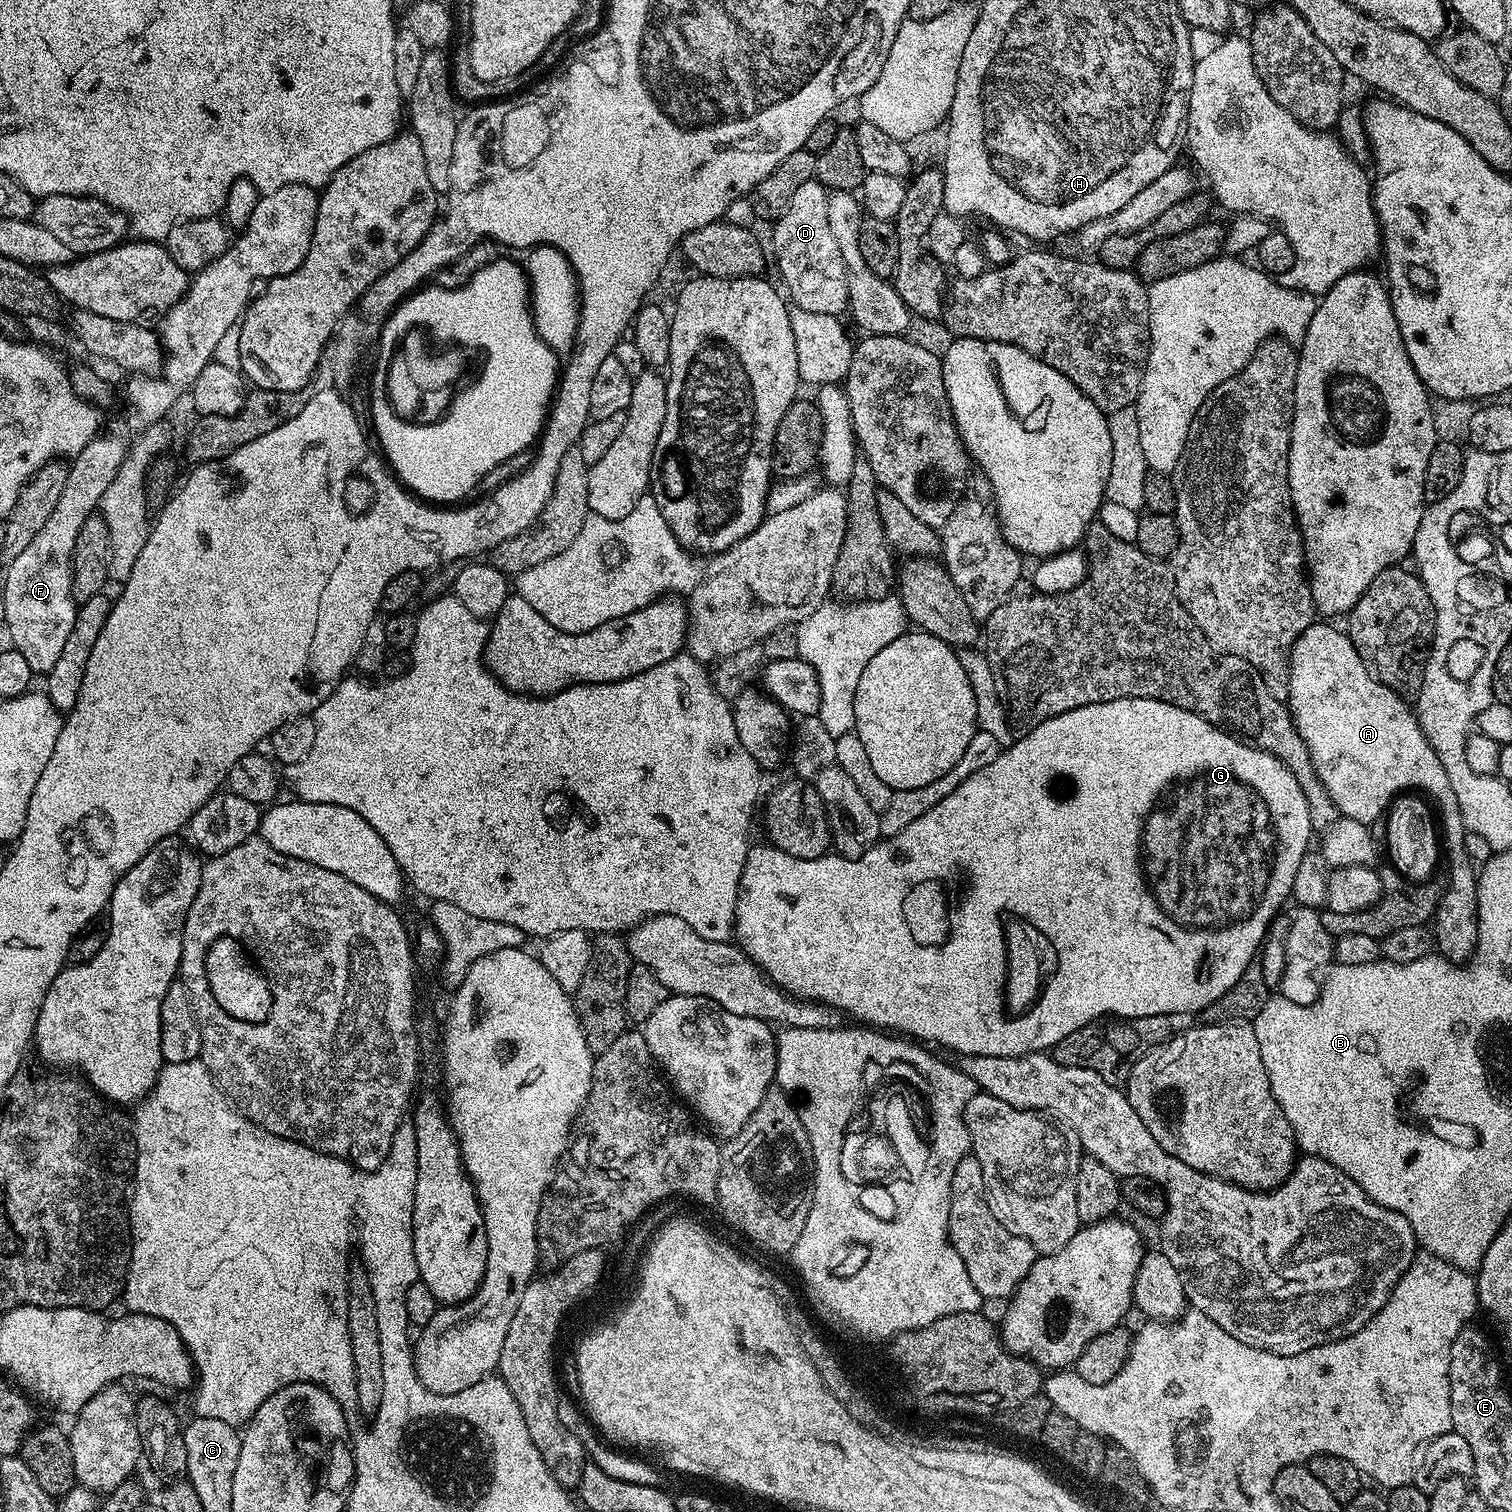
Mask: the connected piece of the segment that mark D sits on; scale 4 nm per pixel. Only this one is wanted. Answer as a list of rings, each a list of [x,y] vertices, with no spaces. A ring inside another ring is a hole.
[[[815,178],[798,186],[790,206],[786,206],[786,214],[775,221],[770,252],[776,255],[776,268],[788,287],[787,299],[795,307],[814,314],[840,316],[849,311],[848,275],[826,215],[828,193],[829,189]]]

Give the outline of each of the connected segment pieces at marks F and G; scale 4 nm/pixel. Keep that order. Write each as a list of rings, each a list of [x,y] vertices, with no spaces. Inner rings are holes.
[[[98,434],[94,437],[71,461],[68,481],[58,498],[58,506],[54,506],[54,514],[50,514],[46,526],[42,526],[42,530],[34,534],[34,542],[30,542],[30,546],[26,546],[22,554],[11,557],[12,565],[4,576],[2,594],[6,598],[6,618],[2,624],[3,627],[8,627],[8,636],[12,639],[11,647],[21,652],[34,674],[46,674],[54,670],[54,662],[58,662],[70,630],[74,630],[78,601],[72,596],[72,555],[76,549],[78,534],[84,523],[99,509],[101,498],[106,494],[106,490],[112,487],[122,462],[128,458],[129,441],[124,441],[120,436],[104,435]]]
[[[1118,698],[1118,699],[1117,699],[1117,700],[1115,700],[1115,701],[1114,701],[1114,702],[1098,702],[1098,703],[1097,703],[1097,704],[1091,704],[1091,705],[1090,705],[1090,706],[1082,706],[1082,707],[1081,707],[1081,708],[1075,708],[1075,709],[1074,709],[1074,710],[1070,710],[1070,711],[1069,711],[1069,712],[1067,712],[1067,713],[1066,713],[1066,714],[1058,714],[1058,715],[1057,715],[1057,716],[1055,716],[1055,717],[1054,717],[1054,718],[1050,718],[1050,719],[1049,719],[1049,720],[1047,720],[1047,721],[1046,721],[1046,722],[1042,722],[1042,726],[1034,726],[1034,730],[1030,730],[1030,731],[1029,731],[1029,732],[1025,732],[1025,733],[1023,733],[1023,735],[1021,735],[1021,736],[1020,736],[1020,737],[1019,737],[1019,738],[1016,738],[1016,739],[1013,739],[1013,741],[1012,741],[1012,743],[1011,743],[1011,744],[1009,744],[1009,745],[1007,745],[1007,747],[1005,747],[1005,748],[1004,748],[1004,749],[1003,749],[1003,750],[1002,750],[1002,751],[1001,751],[1001,752],[1000,752],[1000,753],[999,753],[999,754],[998,754],[998,758],[994,758],[994,762],[990,762],[990,766],[982,766],[982,770],[978,770],[978,771],[977,771],[977,772],[975,772],[975,773],[974,773],[974,774],[970,774],[970,775],[969,775],[969,776],[967,776],[967,778],[965,778],[965,779],[964,779],[964,781],[963,781],[963,782],[961,782],[961,783],[960,783],[960,785],[958,785],[958,787],[957,787],[957,788],[955,788],[955,790],[953,790],[953,792],[951,792],[951,793],[950,793],[950,795],[948,795],[948,796],[947,796],[947,797],[946,797],[946,798],[942,798],[942,802],[938,802],[938,803],[937,803],[937,804],[935,804],[935,805],[934,805],[934,806],[930,806],[930,810],[926,810],[926,814],[922,814],[922,818],[917,818],[917,819],[916,819],[916,821],[915,821],[915,822],[910,822],[910,826],[906,826],[906,830],[902,830],[902,831],[901,831],[901,832],[899,832],[899,833],[898,833],[898,834],[894,834],[894,835],[893,835],[893,836],[890,836],[890,837],[887,837],[887,839],[885,839],[885,840],[884,840],[884,841],[883,841],[883,842],[877,842],[877,843],[875,843],[875,844],[873,844],[873,845],[871,845],[871,846],[868,846],[868,847],[865,847],[865,848],[864,848],[864,849],[863,849],[863,850],[864,850],[864,851],[865,851],[865,852],[864,852],[864,853],[862,853],[862,854],[861,854],[861,856],[860,856],[860,857],[858,857],[858,858],[857,858],[857,860],[851,860],[851,858],[850,858],[850,857],[848,857],[848,856],[835,856],[835,854],[829,854],[829,855],[826,855],[826,856],[819,856],[819,857],[818,857],[818,858],[794,858],[794,857],[793,857],[793,856],[791,856],[791,855],[790,855],[790,854],[786,854],[786,853],[785,853],[785,852],[784,852],[784,851],[783,851],[783,850],[782,850],[782,849],[780,849],[780,848],[777,848],[777,847],[776,847],[776,845],[775,845],[775,844],[773,844],[773,843],[771,843],[771,842],[763,842],[763,843],[764,843],[764,844],[756,844],[756,843],[753,843],[753,844],[752,844],[752,845],[751,845],[751,847],[749,847],[749,850],[748,850],[748,857],[747,857],[747,858],[746,858],[746,862],[745,862],[745,863],[744,863],[744,869],[743,869],[743,870],[742,870],[742,878],[741,878],[741,879],[740,879],[740,889],[739,889],[739,890],[738,890],[738,898],[737,898],[737,899],[736,899],[736,923],[735,923],[735,925],[734,925],[734,928],[862,928],[862,930],[858,930],[858,932],[854,932],[854,950],[856,950],[856,956],[858,956],[858,962],[860,962],[860,1021],[859,1021],[859,1023],[860,1023],[860,1024],[861,1024],[861,1025],[864,1025],[864,1026],[871,1026],[871,1027],[872,1027],[872,1028],[873,1028],[873,1029],[876,1029],[876,1030],[887,1030],[887,1031],[888,1031],[888,1032],[889,1032],[889,1033],[892,1033],[892,1034],[901,1034],[901,1033],[900,1033],[900,1032],[905,1032],[905,1034],[906,1034],[906,1035],[908,1035],[908,1036],[905,1036],[905,1037],[908,1037],[908,1038],[911,1038],[911,1039],[912,1039],[912,1040],[913,1040],[913,1041],[916,1041],[916,1042],[925,1042],[925,1043],[926,1043],[926,1044],[927,1044],[927,1045],[930,1045],[930,1046],[933,1046],[933,1045],[932,1045],[932,1044],[941,1044],[941,1046],[942,1046],[942,1047],[944,1047],[944,1048],[949,1048],[949,1050],[950,1050],[950,1051],[952,1051],[952,1052],[958,1052],[958,1053],[959,1053],[959,1054],[958,1054],[958,1056],[959,1056],[959,1057],[962,1057],[962,1058],[963,1058],[963,1057],[965,1057],[965,1056],[993,1056],[993,1057],[994,1057],[994,1058],[1010,1058],[1010,1057],[1011,1057],[1011,1056],[1028,1056],[1028,1055],[1030,1055],[1030,1053],[1031,1053],[1031,1052],[1043,1052],[1043,1053],[1047,1053],[1047,1052],[1048,1052],[1048,1051],[1049,1051],[1049,1050],[1051,1050],[1051,1048],[1053,1048],[1053,1047],[1054,1047],[1054,1046],[1055,1046],[1055,1044],[1057,1044],[1057,1043],[1058,1043],[1058,1042],[1062,1042],[1062,1038],[1066,1038],[1066,1034],[1074,1034],[1074,1030],[1078,1030],[1078,1029],[1079,1029],[1079,1028],[1081,1028],[1081,1027],[1082,1027],[1082,1026],[1086,1026],[1086,1025],[1087,1025],[1087,1024],[1090,1024],[1090,1023],[1093,1023],[1093,1022],[1095,1022],[1095,1021],[1097,1021],[1097,1020],[1099,1020],[1099,1019],[1101,1019],[1101,1018],[1108,1018],[1108,1017],[1111,1017],[1111,1016],[1113,1016],[1113,1017],[1116,1017],[1116,1018],[1142,1018],[1142,1017],[1143,1017],[1143,1016],[1166,1016],[1166,1017],[1169,1017],[1169,1018],[1172,1018],[1172,1017],[1176,1017],[1176,1016],[1184,1016],[1184,1015],[1186,1015],[1186,1014],[1187,1014],[1187,1012],[1196,1012],[1196,1014],[1200,1014],[1200,1013],[1203,1013],[1203,1010],[1204,1010],[1204,1008],[1205,1008],[1205,1007],[1206,1007],[1206,1006],[1210,1006],[1210,1005],[1211,1005],[1211,1004],[1212,1004],[1212,1003],[1214,1003],[1214,1002],[1215,1002],[1215,1000],[1217,1000],[1217,999],[1218,999],[1218,998],[1222,998],[1222,994],[1226,994],[1226,990],[1230,990],[1230,986],[1234,986],[1234,982],[1238,982],[1238,978],[1242,978],[1242,974],[1243,974],[1243,973],[1244,973],[1244,971],[1245,971],[1245,970],[1247,970],[1247,969],[1248,969],[1248,968],[1249,968],[1249,967],[1250,967],[1250,965],[1252,965],[1252,963],[1254,963],[1254,961],[1255,961],[1255,960],[1256,960],[1256,959],[1257,959],[1257,957],[1256,957],[1256,951],[1258,951],[1258,950],[1259,950],[1259,948],[1260,948],[1260,943],[1262,943],[1262,942],[1263,942],[1263,940],[1264,940],[1264,935],[1266,935],[1266,934],[1267,934],[1267,932],[1268,932],[1268,927],[1270,927],[1270,926],[1271,926],[1271,924],[1272,924],[1272,919],[1274,919],[1274,918],[1275,918],[1275,916],[1276,916],[1276,911],[1278,911],[1278,910],[1279,910],[1279,908],[1280,908],[1280,907],[1282,907],[1282,906],[1283,906],[1283,904],[1284,904],[1284,903],[1286,903],[1286,902],[1287,902],[1287,903],[1289,903],[1289,900],[1290,900],[1290,897],[1291,897],[1291,894],[1292,894],[1292,887],[1293,887],[1293,886],[1294,886],[1294,874],[1298,874],[1298,865],[1299,865],[1299,864],[1301,864],[1301,862],[1302,862],[1302,858],[1303,858],[1303,857],[1304,857],[1304,855],[1306,855],[1306,854],[1307,854],[1307,853],[1308,853],[1308,851],[1310,851],[1310,845],[1311,845],[1311,844],[1308,844],[1308,843],[1310,843],[1310,842],[1311,842],[1311,840],[1312,840],[1312,836],[1313,836],[1313,837],[1314,837],[1314,829],[1313,829],[1313,826],[1312,826],[1312,823],[1311,823],[1311,822],[1310,822],[1310,810],[1309,810],[1309,809],[1308,809],[1308,803],[1307,803],[1307,802],[1306,802],[1306,798],[1305,798],[1305,796],[1303,796],[1303,795],[1302,795],[1302,789],[1300,789],[1300,787],[1299,787],[1299,786],[1298,786],[1298,781],[1297,781],[1297,780],[1296,780],[1296,779],[1295,779],[1295,778],[1294,778],[1294,774],[1290,774],[1290,770],[1286,770],[1286,766],[1285,766],[1285,765],[1284,765],[1284,764],[1283,764],[1283,763],[1282,763],[1282,761],[1281,761],[1281,760],[1279,760],[1279,759],[1278,759],[1278,758],[1274,758],[1274,754],[1270,754],[1270,753],[1269,753],[1269,752],[1263,752],[1263,751],[1262,751],[1262,750],[1258,750],[1258,749],[1257,749],[1257,748],[1252,748],[1252,747],[1251,747],[1251,746],[1250,746],[1250,745],[1249,745],[1249,744],[1246,744],[1246,743],[1244,743],[1244,741],[1243,741],[1243,740],[1241,740],[1241,739],[1239,739],[1239,738],[1237,738],[1237,737],[1236,737],[1236,736],[1235,736],[1235,735],[1232,735],[1232,734],[1229,734],[1229,733],[1226,733],[1226,732],[1223,732],[1223,730],[1222,730],[1222,729],[1220,729],[1220,728],[1216,728],[1216,727],[1215,727],[1215,726],[1213,726],[1213,725],[1212,725],[1212,724],[1211,724],[1211,723],[1210,723],[1210,722],[1206,722],[1206,721],[1205,721],[1205,720],[1204,720],[1204,718],[1203,718],[1203,716],[1199,716],[1199,715],[1198,715],[1198,714],[1194,714],[1194,713],[1193,713],[1193,712],[1187,712],[1187,711],[1186,711],[1186,710],[1182,710],[1182,709],[1181,709],[1181,708],[1179,708],[1179,707],[1178,707],[1178,706],[1174,706],[1174,705],[1173,705],[1173,704],[1167,704],[1167,703],[1166,703],[1166,702],[1162,702],[1162,701],[1161,701],[1161,700],[1151,700],[1151,699],[1150,699],[1150,698]]]

